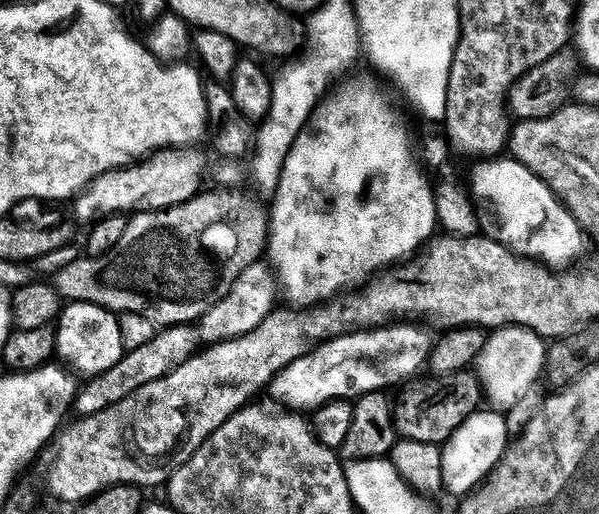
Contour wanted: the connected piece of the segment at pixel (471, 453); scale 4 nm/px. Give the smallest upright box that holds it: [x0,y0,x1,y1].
[442,411,512,495]

